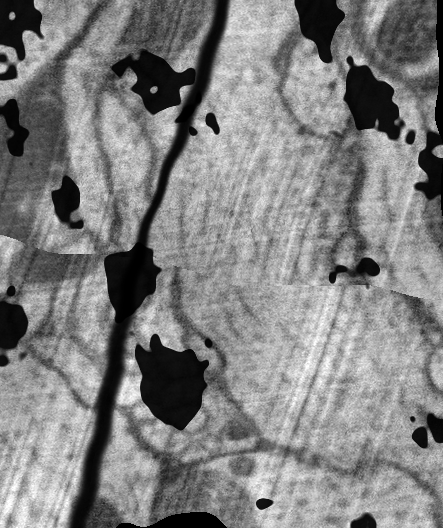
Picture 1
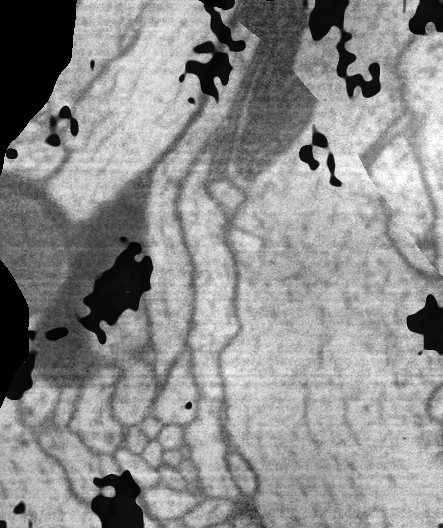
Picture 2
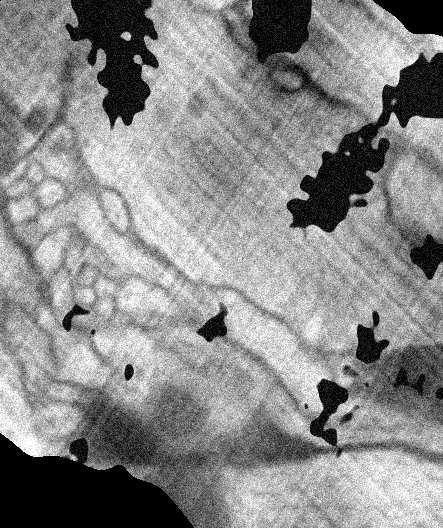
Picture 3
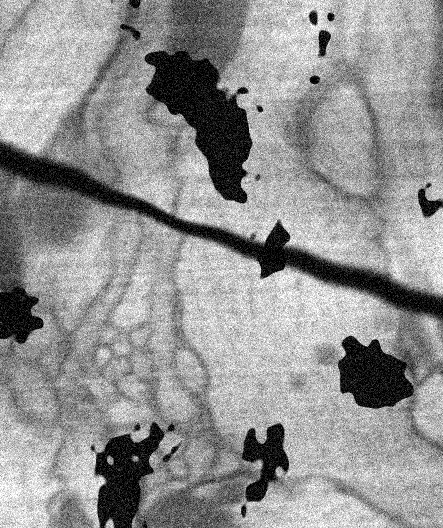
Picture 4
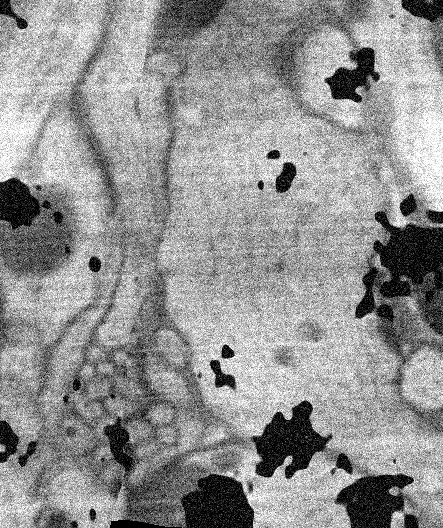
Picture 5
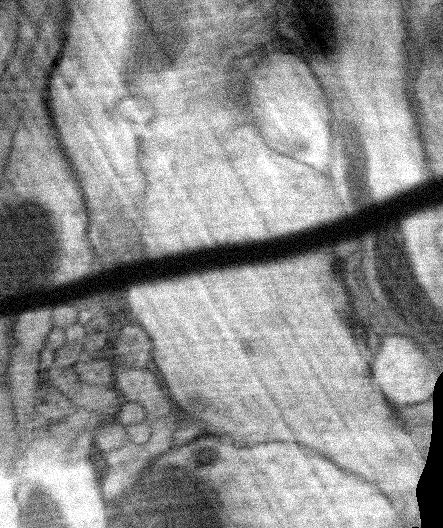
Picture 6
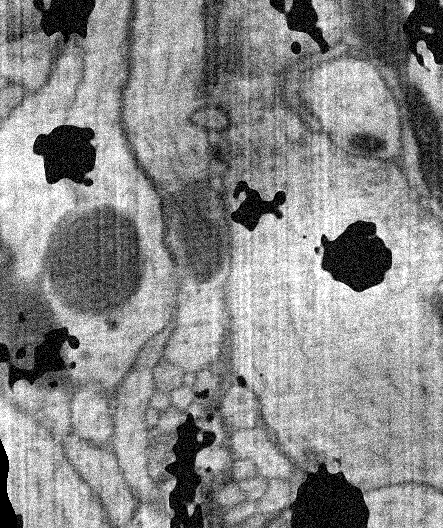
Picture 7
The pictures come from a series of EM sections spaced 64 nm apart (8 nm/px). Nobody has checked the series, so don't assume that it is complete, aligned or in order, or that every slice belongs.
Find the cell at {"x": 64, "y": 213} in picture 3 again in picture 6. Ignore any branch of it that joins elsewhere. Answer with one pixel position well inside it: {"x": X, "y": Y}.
{"x": 65, "y": 431}

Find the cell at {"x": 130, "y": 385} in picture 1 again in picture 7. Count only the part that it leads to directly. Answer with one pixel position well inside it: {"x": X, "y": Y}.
{"x": 213, "y": 459}

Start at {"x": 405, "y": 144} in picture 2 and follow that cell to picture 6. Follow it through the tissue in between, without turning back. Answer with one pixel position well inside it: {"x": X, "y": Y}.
{"x": 287, "y": 98}

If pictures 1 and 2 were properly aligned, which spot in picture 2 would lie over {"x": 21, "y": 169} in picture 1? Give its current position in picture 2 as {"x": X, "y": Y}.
{"x": 97, "y": 264}

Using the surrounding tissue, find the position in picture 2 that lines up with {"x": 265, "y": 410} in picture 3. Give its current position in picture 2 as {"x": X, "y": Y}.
{"x": 155, "y": 238}

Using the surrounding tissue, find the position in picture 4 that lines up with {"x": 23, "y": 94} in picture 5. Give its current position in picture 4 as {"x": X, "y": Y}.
{"x": 30, "y": 111}

